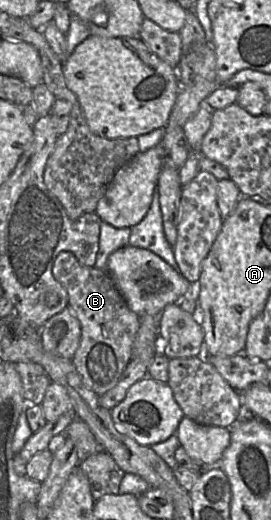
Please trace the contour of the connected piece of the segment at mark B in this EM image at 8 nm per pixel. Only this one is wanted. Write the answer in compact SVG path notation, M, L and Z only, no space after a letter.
M62 251L52 273L66 289L69 307L81 324L81 340L73 363L86 387L98 396L116 386L131 361L132 346L140 327L140 316L127 305L107 269L81 265L73 253Z

